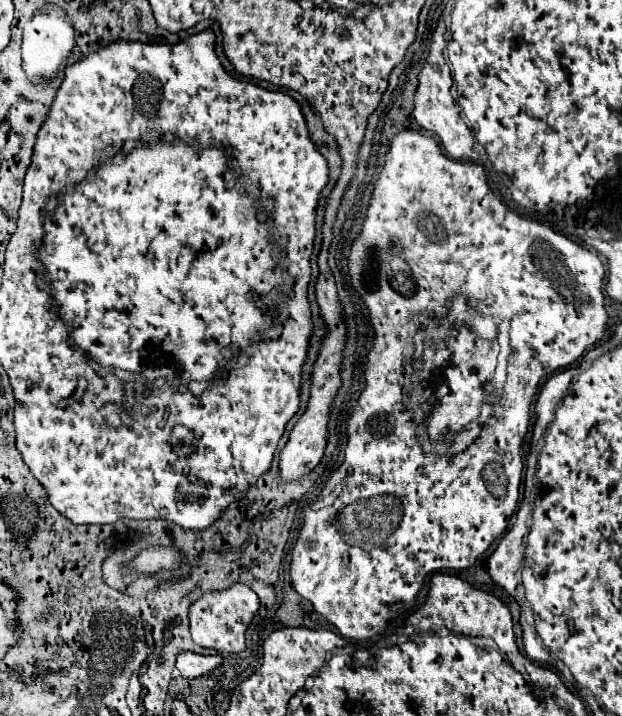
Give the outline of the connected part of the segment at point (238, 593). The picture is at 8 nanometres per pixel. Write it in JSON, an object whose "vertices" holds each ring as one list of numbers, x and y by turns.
{"vertices":[[243,583,223,591,209,591,189,607,191,637,195,643,221,653,237,653,245,649,245,629,259,609,259,597]]}

